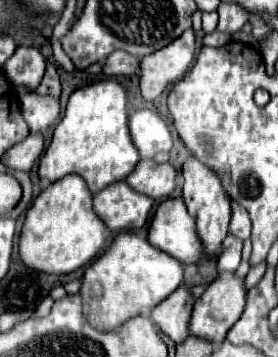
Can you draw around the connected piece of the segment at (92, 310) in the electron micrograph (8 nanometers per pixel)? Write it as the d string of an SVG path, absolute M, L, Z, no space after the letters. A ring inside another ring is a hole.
M121 232L115 236L111 246L85 270L81 298L83 314L97 330L115 330L125 320L147 314L183 282L183 266L163 250L151 246L147 238L135 232ZM89 294L95 294L91 298Z

